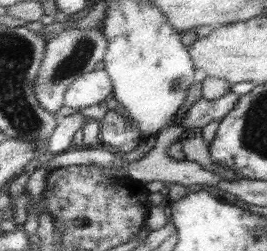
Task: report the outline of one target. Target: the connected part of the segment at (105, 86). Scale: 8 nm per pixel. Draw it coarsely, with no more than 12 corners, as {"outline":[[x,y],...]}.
{"outline":[[93,70],[71,82],[64,105],[99,105],[111,91],[106,70]]}

